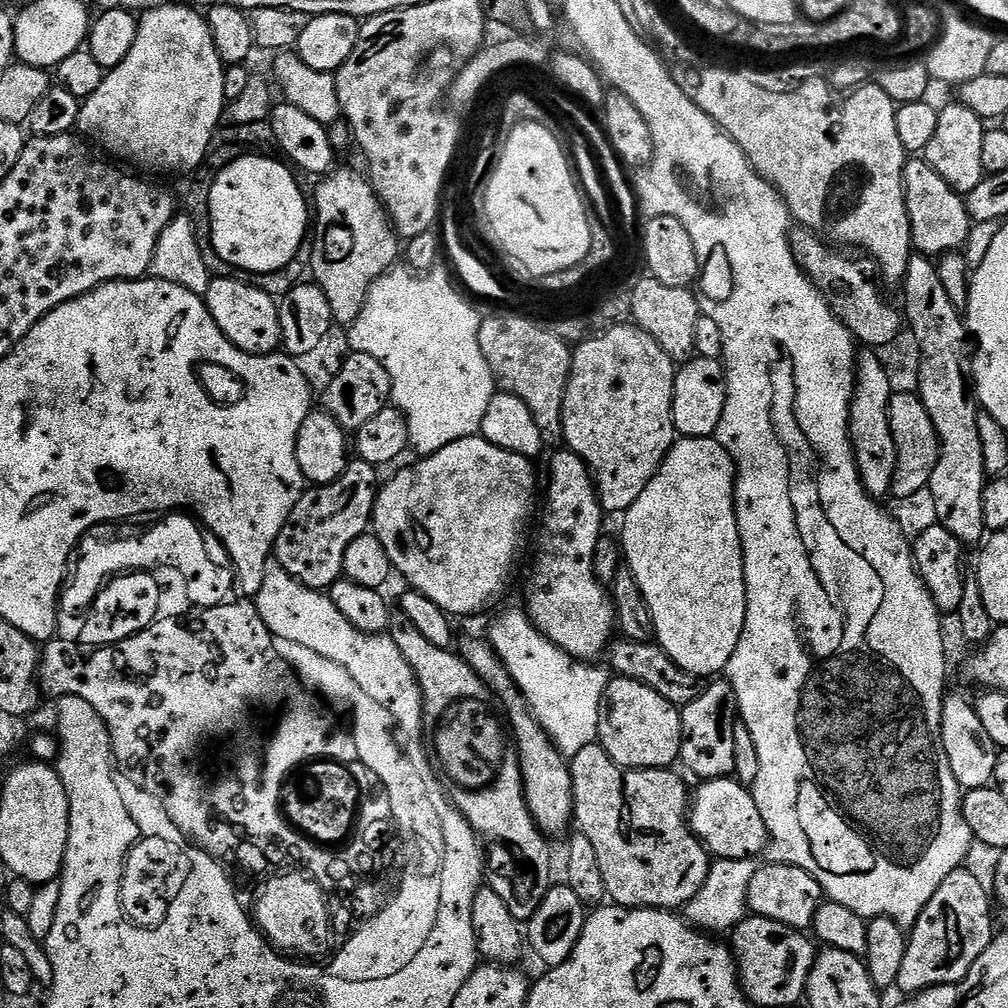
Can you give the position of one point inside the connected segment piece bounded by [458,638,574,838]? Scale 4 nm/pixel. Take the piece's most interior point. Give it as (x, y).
(547, 774)

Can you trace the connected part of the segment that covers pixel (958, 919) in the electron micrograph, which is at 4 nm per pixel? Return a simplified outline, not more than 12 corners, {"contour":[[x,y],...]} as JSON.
{"contour":[[961,870],[907,933],[895,987],[966,978],[992,941],[989,889]]}

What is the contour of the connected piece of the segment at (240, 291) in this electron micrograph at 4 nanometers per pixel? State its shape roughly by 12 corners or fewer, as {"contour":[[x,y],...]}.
{"contour":[[208,281],[216,325],[242,351],[281,347],[280,309],[262,290]]}

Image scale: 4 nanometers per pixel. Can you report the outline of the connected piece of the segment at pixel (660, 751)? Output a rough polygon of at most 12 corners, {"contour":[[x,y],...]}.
{"contour":[[609,679],[598,743],[621,768],[680,759],[681,709]]}

